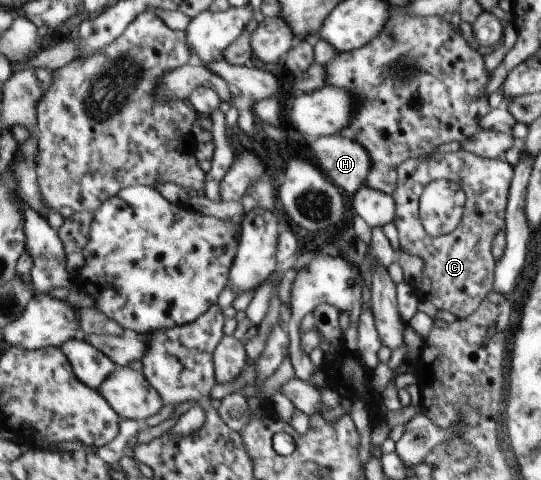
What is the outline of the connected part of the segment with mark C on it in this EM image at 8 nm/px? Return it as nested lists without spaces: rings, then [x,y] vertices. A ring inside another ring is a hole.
[[[436,150],[432,155],[426,157],[412,158],[406,161],[399,168],[399,188],[392,194],[395,201],[395,220],[393,223],[397,227],[399,234],[399,245],[402,252],[410,255],[418,255],[424,261],[424,273],[422,280],[416,287],[418,299],[430,301],[438,310],[448,310],[458,319],[464,319],[477,312],[479,305],[490,295],[495,284],[496,261],[491,253],[492,239],[498,231],[505,229],[507,200],[511,189],[512,167],[506,163],[504,158],[482,158],[470,153],[468,150],[459,150],[456,153],[441,154]],[[414,179],[414,183],[422,183],[426,187],[433,181],[447,179],[460,184],[460,188],[466,194],[466,205],[462,222],[452,233],[432,238],[422,229],[420,217],[418,217],[418,199],[420,197],[410,197],[410,191],[404,189],[406,181]]]

